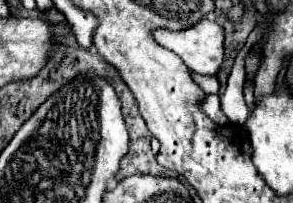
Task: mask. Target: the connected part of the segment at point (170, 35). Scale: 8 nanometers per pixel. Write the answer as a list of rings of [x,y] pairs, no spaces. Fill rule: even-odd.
[[[201,19],[185,31],[157,29],[153,37],[159,45],[177,53],[193,73],[217,75],[223,65],[225,31],[209,19]]]

